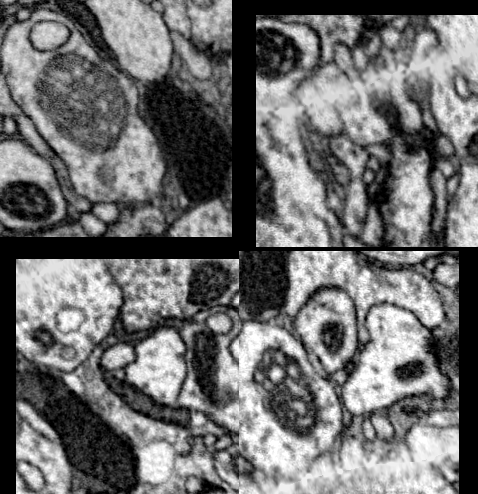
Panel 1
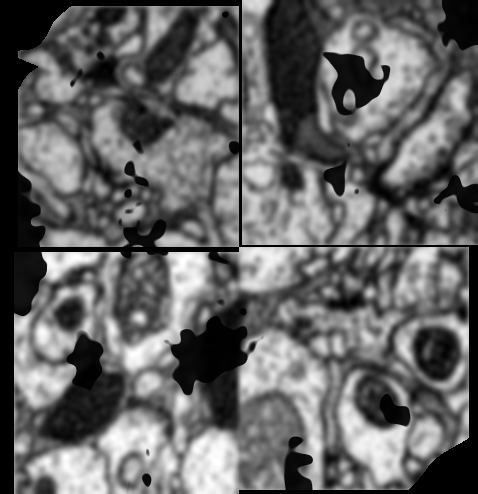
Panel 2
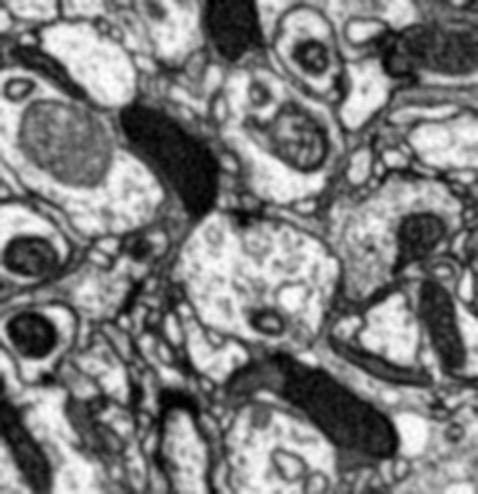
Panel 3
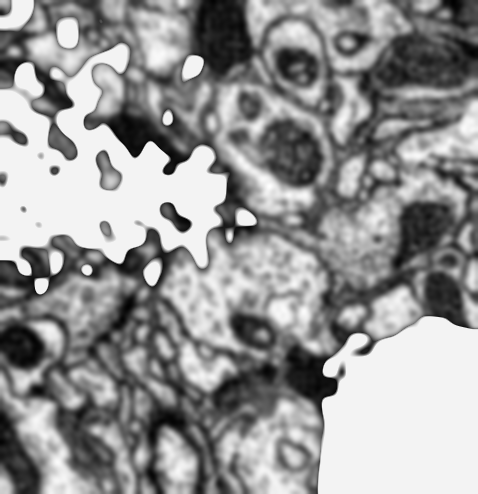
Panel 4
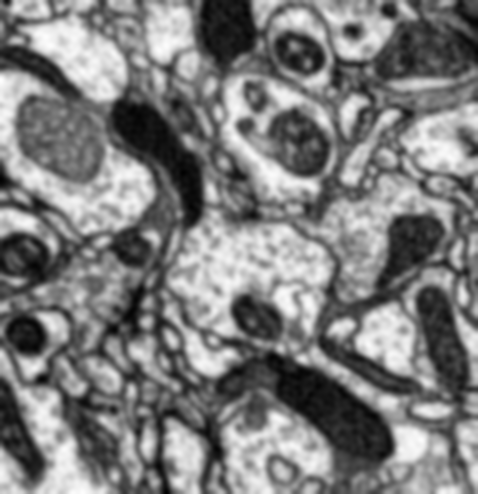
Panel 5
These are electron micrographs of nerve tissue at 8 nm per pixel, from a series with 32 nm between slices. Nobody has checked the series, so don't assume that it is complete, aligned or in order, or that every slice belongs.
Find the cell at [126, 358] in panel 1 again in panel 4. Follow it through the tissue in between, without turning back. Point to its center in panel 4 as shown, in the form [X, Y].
[350, 318]

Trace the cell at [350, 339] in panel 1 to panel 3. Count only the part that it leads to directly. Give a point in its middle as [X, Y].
[304, 42]

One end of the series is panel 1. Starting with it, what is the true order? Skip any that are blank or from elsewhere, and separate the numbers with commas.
1, 2, 3, 4, 5

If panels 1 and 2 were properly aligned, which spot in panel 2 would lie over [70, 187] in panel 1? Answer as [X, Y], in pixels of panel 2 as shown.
[331, 382]

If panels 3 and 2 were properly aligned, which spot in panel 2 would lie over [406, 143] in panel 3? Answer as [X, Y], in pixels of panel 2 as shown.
[84, 192]

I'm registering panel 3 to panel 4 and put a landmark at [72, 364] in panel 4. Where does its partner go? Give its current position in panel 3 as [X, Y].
[80, 352]

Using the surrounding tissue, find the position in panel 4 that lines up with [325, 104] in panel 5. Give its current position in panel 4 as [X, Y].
[317, 116]

